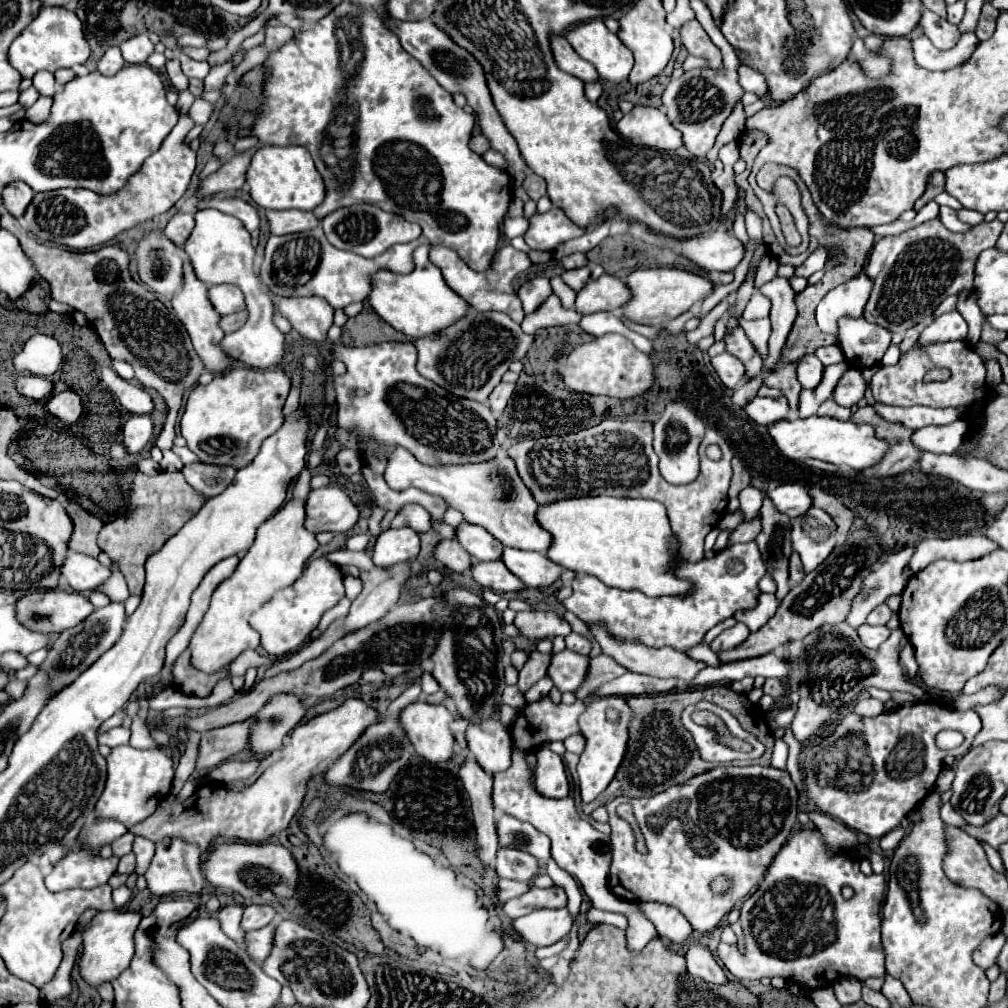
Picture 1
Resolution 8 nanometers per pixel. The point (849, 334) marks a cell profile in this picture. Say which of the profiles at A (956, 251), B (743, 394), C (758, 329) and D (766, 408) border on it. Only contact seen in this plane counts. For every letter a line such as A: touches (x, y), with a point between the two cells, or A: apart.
A: touches (878, 324)
B: apart
C: apart
D: apart

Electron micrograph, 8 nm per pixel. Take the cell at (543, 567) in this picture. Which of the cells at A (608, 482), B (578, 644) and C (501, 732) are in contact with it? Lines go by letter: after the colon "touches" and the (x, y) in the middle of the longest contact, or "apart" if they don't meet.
A: apart
B: apart
C: apart

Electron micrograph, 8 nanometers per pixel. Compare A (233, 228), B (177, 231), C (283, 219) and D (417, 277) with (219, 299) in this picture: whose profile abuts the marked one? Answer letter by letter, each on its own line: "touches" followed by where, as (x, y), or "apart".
A: touches (237, 286)
B: apart
C: apart
D: apart

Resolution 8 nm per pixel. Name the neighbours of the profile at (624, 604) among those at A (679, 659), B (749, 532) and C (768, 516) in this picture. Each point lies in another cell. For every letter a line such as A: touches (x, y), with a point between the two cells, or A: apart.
A: touches (634, 638)
B: touches (740, 543)
C: touches (761, 556)

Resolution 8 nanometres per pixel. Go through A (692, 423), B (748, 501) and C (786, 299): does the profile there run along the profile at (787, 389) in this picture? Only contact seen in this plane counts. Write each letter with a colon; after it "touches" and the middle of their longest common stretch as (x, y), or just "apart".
A: apart
B: apart
C: touches (773, 371)

